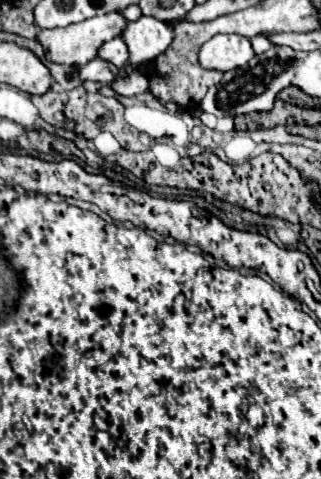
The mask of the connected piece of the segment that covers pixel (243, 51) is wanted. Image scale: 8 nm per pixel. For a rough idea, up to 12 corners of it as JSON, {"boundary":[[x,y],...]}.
{"boundary":[[217,34],[202,44],[206,70],[236,70],[254,56],[250,40]]}

